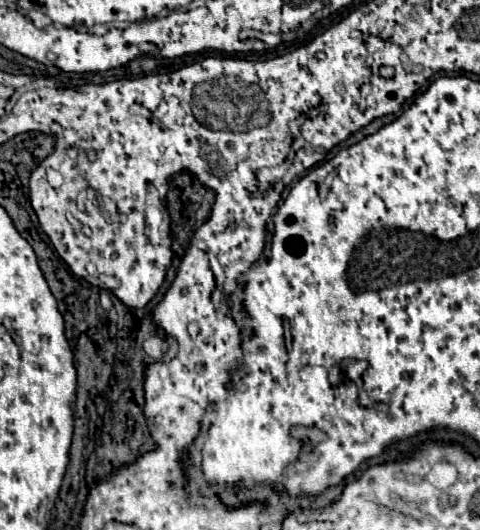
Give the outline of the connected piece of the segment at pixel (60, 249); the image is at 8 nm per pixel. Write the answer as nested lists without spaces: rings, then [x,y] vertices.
[[[41,165],[39,169],[35,169],[35,173],[31,175],[31,181],[29,181],[29,187],[31,187],[31,205],[39,217],[39,223],[41,223],[41,229],[47,233],[47,237],[51,239],[53,247],[57,249],[57,253],[65,259],[65,263],[71,267],[71,271],[79,277],[85,277],[85,253],[91,251],[91,239],[87,239],[85,235],[81,233],[75,233],[65,217],[67,213],[67,205],[65,201],[61,199],[61,195],[57,193],[57,189],[53,189],[45,177],[45,165]]]

